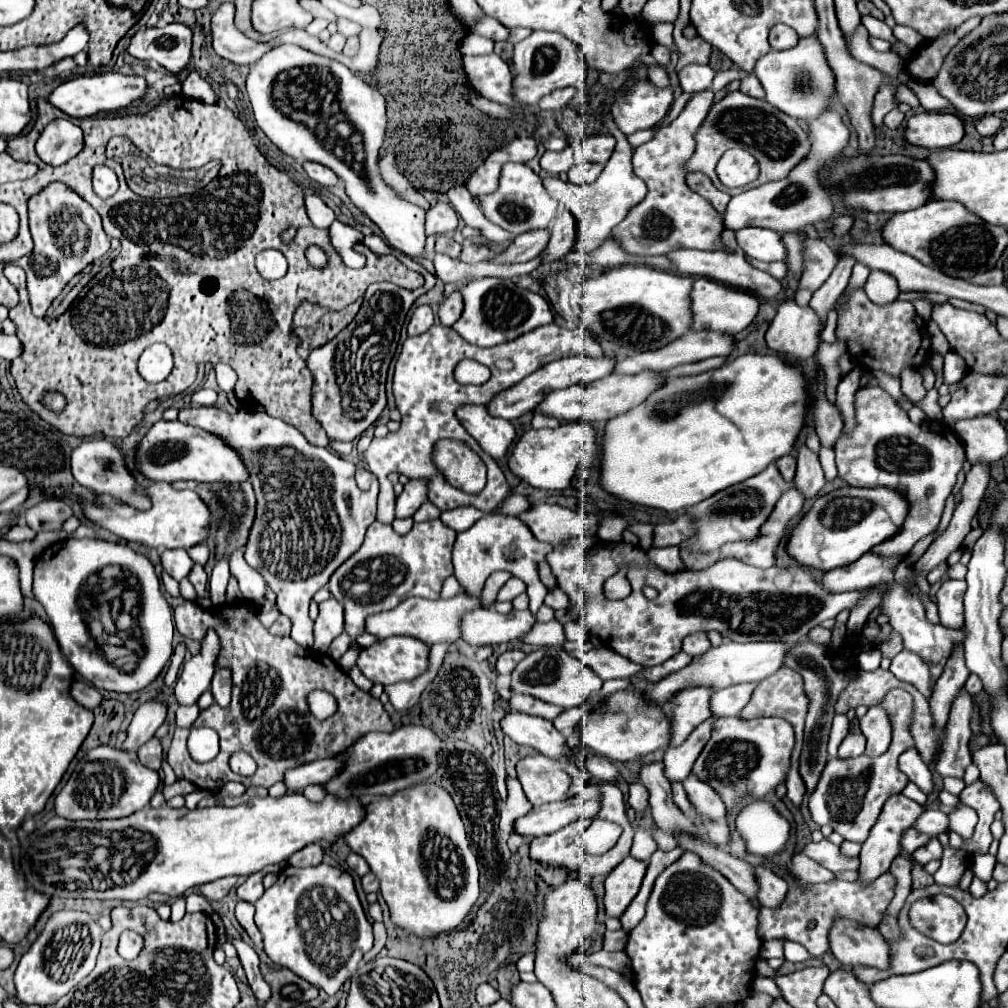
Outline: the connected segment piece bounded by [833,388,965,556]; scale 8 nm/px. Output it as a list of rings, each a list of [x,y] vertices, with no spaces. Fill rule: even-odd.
[[[861,388],[855,396],[855,408],[855,430],[851,434],[841,434],[833,446],[839,478],[849,486],[891,486],[909,498],[911,508],[901,532],[871,550],[885,556],[905,556],[917,540],[937,530],[945,500],[965,462],[963,444],[945,422],[913,424],[907,412],[881,388]]]

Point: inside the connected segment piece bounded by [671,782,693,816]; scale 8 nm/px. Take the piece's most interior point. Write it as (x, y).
(679, 797)

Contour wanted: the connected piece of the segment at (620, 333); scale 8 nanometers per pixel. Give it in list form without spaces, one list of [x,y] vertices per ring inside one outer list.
[[[619,266],[595,278],[587,278],[581,300],[583,328],[601,340],[617,342],[633,352],[659,350],[691,330],[693,282],[693,276],[651,266]]]

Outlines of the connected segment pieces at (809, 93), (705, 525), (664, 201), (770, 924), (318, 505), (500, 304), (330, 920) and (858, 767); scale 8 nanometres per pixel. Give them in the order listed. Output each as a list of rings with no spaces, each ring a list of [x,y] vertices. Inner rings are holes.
[[[809,36],[809,38],[801,38],[799,44],[791,50],[771,50],[769,54],[765,54],[753,68],[753,72],[761,86],[765,88],[765,100],[769,104],[773,104],[775,108],[779,108],[781,112],[793,116],[793,118],[801,118],[801,120],[811,120],[815,116],[819,116],[833,94],[833,72],[829,70],[827,62],[825,62],[825,54],[823,48],[819,44],[817,38]]]
[[[769,464],[763,472],[759,472],[753,478],[747,478],[747,482],[739,482],[735,486],[729,486],[727,490],[721,490],[719,494],[713,494],[707,498],[707,502],[699,502],[699,506],[693,506],[687,510],[691,518],[695,518],[695,530],[697,536],[683,540],[679,548],[699,550],[699,552],[713,552],[721,548],[727,542],[739,542],[739,540],[755,540],[759,536],[759,528],[769,518],[771,510],[775,508],[775,502],[781,498],[783,492],[793,488],[793,482],[785,482],[777,470],[775,464]]]
[[[705,90],[695,94],[685,110],[679,114],[671,126],[657,128],[657,134],[647,144],[641,144],[633,152],[635,174],[647,184],[647,196],[635,208],[629,210],[627,218],[611,230],[627,254],[637,256],[655,256],[667,254],[677,248],[697,248],[697,250],[727,250],[721,242],[723,220],[721,214],[713,210],[711,204],[689,190],[685,184],[685,164],[695,150],[695,130],[707,118],[713,104],[713,92]]]
[[[883,874],[861,890],[858,883],[837,879],[828,883],[807,884],[807,890],[799,890],[797,886],[791,886],[785,902],[779,904],[779,908],[763,906],[759,910],[759,936],[763,940],[773,940],[773,938],[795,940],[807,946],[807,950],[811,950],[815,958],[823,958],[829,952],[827,934],[835,918],[853,918],[853,920],[865,922],[871,928],[877,928],[885,908],[895,896],[895,885],[895,879],[891,874]]]
[[[199,406],[181,410],[179,420],[203,428],[207,432],[213,432],[221,438],[227,438],[227,442],[243,458],[251,474],[251,484],[257,494],[257,514],[245,546],[245,562],[251,568],[255,568],[263,576],[267,586],[275,592],[279,612],[291,618],[293,622],[291,638],[299,646],[311,648],[313,620],[307,614],[309,602],[313,594],[327,584],[329,576],[363,544],[365,532],[377,514],[377,494],[379,494],[377,478],[373,480],[369,490],[359,490],[359,486],[355,484],[355,464],[343,460],[341,456],[329,452],[327,448],[313,446],[297,428],[265,412],[249,412],[241,408],[237,414],[229,414],[213,406]]]
[[[475,278],[461,288],[461,296],[463,296],[465,308],[461,318],[453,324],[453,330],[475,346],[485,346],[485,348],[497,346],[497,344],[515,340],[517,336],[533,328],[553,322],[553,314],[547,300],[531,290],[517,286],[513,280]]]
[[[319,864],[315,868],[285,866],[279,872],[279,880],[255,902],[255,924],[263,934],[265,954],[273,960],[273,964],[295,972],[319,990],[325,990],[329,996],[335,996],[341,990],[341,986],[357,970],[363,954],[373,946],[371,922],[361,908],[351,874],[329,864]]]
[[[891,690],[881,706],[887,710],[891,722],[893,722],[893,740],[891,740],[891,746],[885,754],[881,754],[879,758],[849,758],[849,760],[841,760],[841,758],[833,758],[827,762],[827,766],[823,768],[823,774],[819,778],[819,786],[815,786],[815,794],[809,796],[809,810],[811,810],[811,816],[813,812],[821,812],[821,820],[823,824],[829,824],[835,832],[839,832],[845,840],[853,840],[853,842],[863,842],[867,836],[869,836],[869,830],[871,826],[875,824],[885,800],[893,794],[901,794],[903,788],[909,784],[909,778],[897,768],[897,760],[899,756],[907,750],[907,748],[913,748],[915,746],[915,740],[911,736],[911,720],[913,720],[913,700],[911,700],[911,694],[905,692],[905,690]]]

